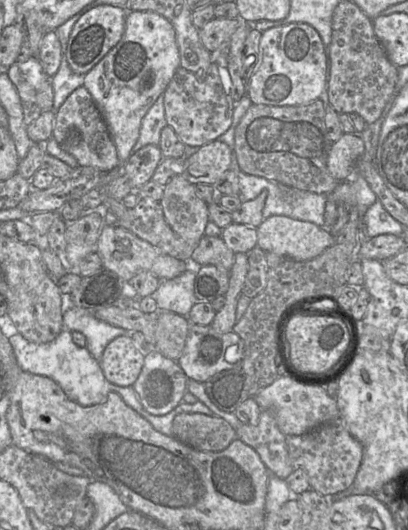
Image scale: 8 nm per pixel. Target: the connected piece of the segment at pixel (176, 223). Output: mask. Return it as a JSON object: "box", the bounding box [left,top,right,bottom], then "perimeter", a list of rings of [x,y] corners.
{"box":[160,173,208,262],"perimeter":[[[176,173],[165,185],[160,204],[165,221],[185,242],[185,250],[177,259],[190,262],[193,251],[205,235],[208,203],[196,194],[194,184]]]}

